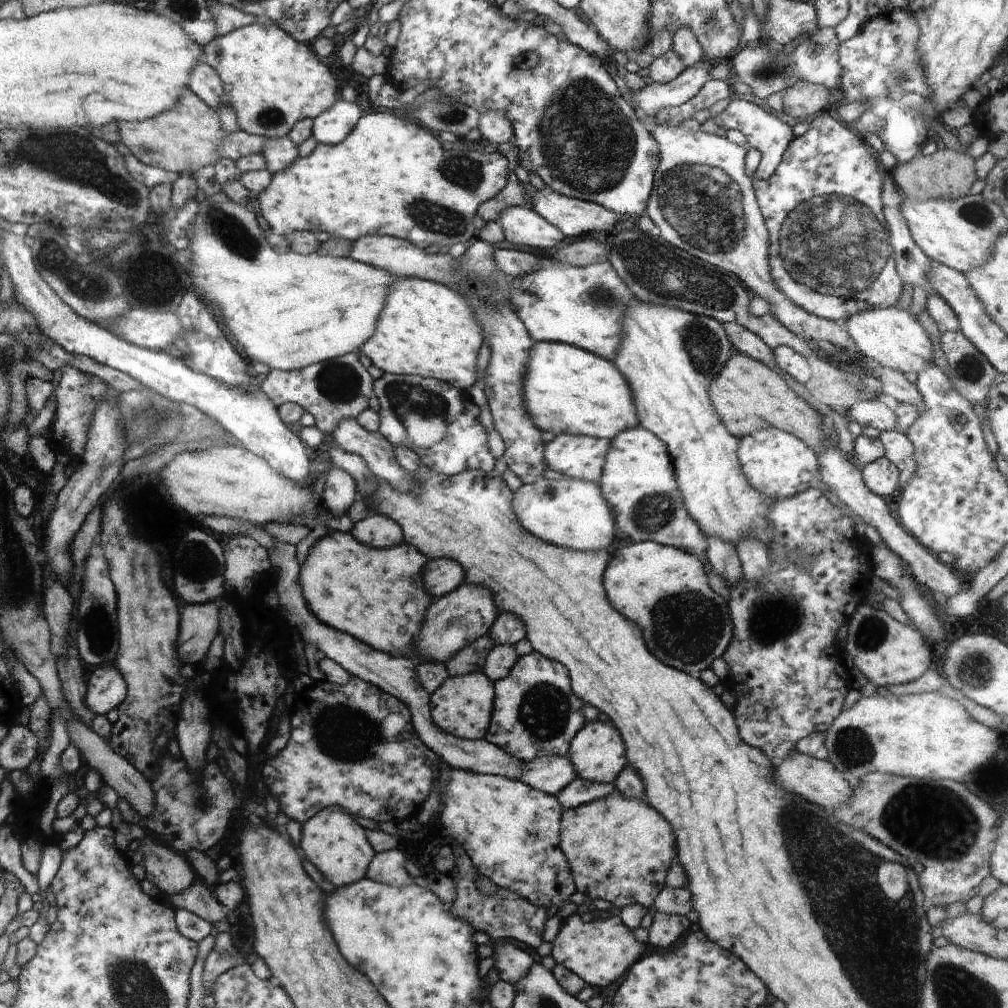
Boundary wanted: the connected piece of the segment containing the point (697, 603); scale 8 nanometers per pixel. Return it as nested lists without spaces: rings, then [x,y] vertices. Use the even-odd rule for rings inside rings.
[[[654,541],[624,546],[609,557],[608,566],[604,571],[603,586],[614,610],[630,618],[644,630],[644,642],[648,650],[660,662],[684,670],[694,678],[700,678],[700,672],[710,668],[712,661],[724,654],[733,639],[733,622],[730,619],[727,601],[708,585],[707,574],[698,557],[679,548]]]

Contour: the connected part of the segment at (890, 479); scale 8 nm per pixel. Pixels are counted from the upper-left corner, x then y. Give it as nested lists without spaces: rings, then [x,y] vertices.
[[[885,456],[866,464],[861,473],[864,484],[878,496],[890,496],[898,488],[898,467]]]

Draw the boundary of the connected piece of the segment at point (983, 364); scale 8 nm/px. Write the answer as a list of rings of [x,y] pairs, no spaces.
[[[960,329],[942,332],[940,343],[947,362],[947,371],[944,373],[954,386],[954,390],[961,394],[962,398],[966,398],[972,406],[985,405],[994,378],[997,377],[997,370]]]

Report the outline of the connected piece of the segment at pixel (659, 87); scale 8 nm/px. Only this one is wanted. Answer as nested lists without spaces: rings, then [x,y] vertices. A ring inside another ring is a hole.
[[[703,59],[700,60],[698,64],[684,69],[684,72],[682,72],[678,78],[672,80],[672,82],[658,84],[657,82],[647,81],[647,85],[644,86],[643,89],[632,92],[632,102],[636,104],[636,112],[639,113],[640,116],[645,115],[648,116],[648,118],[654,119],[654,116],[656,116],[662,108],[677,107],[684,104],[687,100],[696,96],[708,80],[712,80],[712,76],[710,75],[712,65],[716,65],[716,63],[711,63],[711,61]]]

